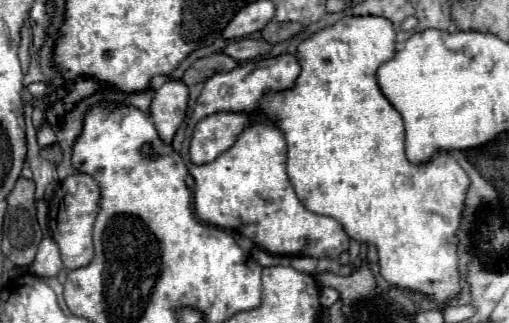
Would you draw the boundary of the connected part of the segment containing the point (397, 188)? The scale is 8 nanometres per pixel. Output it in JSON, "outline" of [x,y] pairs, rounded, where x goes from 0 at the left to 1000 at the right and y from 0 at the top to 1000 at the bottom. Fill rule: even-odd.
{"outline":[[[676,53],[668,59],[660,77],[640,84],[625,102],[617,102],[609,121],[593,127],[585,139],[585,189],[593,207],[589,238],[582,245],[582,269],[566,276],[566,282],[550,282],[550,288],[530,288],[519,300],[515,313],[515,344],[523,356],[530,356],[530,368],[546,387],[546,399],[558,412],[562,443],[566,443],[566,529],[570,529],[570,567],[585,604],[585,616],[597,628],[601,647],[609,647],[613,659],[625,666],[644,666],[656,672],[676,715],[695,740],[695,746],[715,746],[715,752],[731,752],[743,771],[743,820],[747,820],[747,851],[770,876],[782,895],[802,895],[802,901],[821,901],[829,913],[837,913],[841,926],[857,932],[857,938],[872,938],[880,926],[892,926],[904,913],[904,845],[900,845],[900,734],[896,715],[904,703],[904,672],[912,659],[912,622],[916,622],[916,591],[923,579],[923,554],[912,536],[912,523],[892,498],[892,486],[876,467],[864,467],[857,486],[849,486],[849,498],[833,505],[833,511],[809,511],[798,480],[794,480],[794,381],[786,350],[766,325],[766,313],[750,294],[743,257],[739,257],[739,214],[774,176],[778,152],[774,152],[774,127],[778,127],[778,102],[774,84],[762,59],[754,53]]]}

